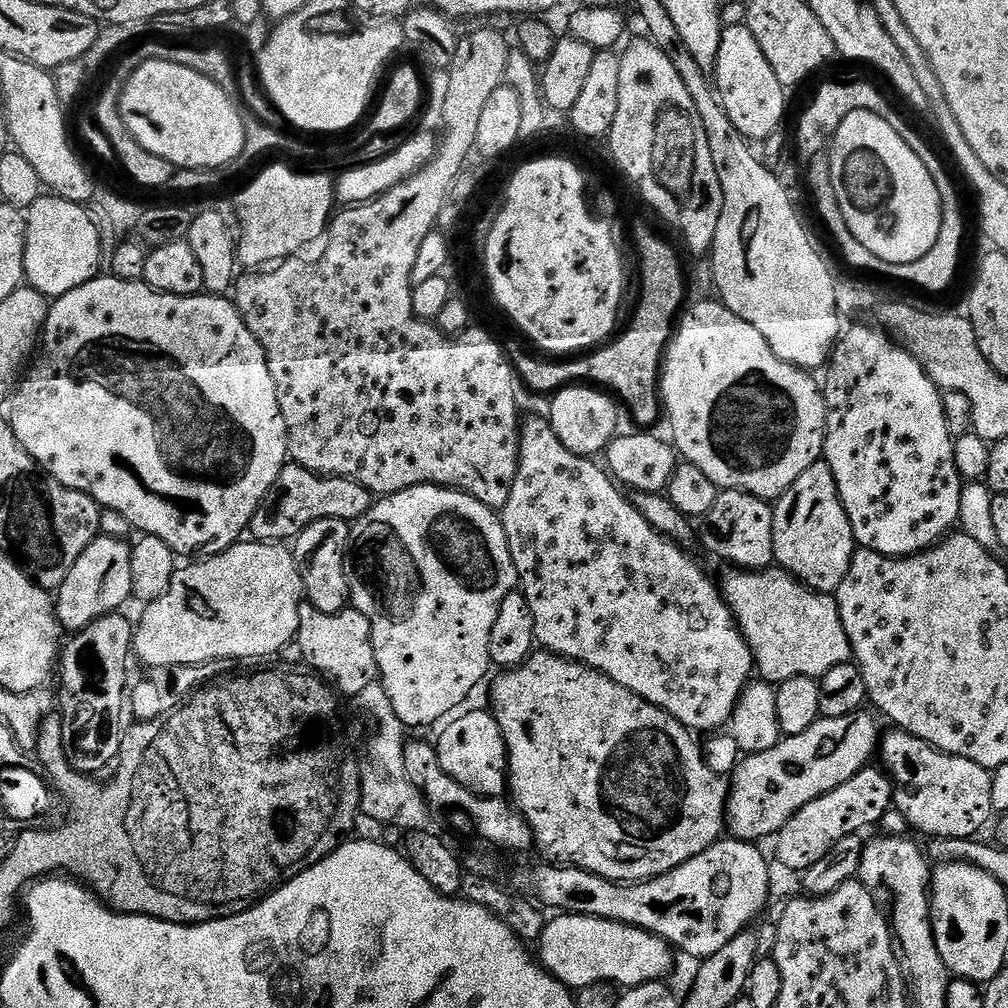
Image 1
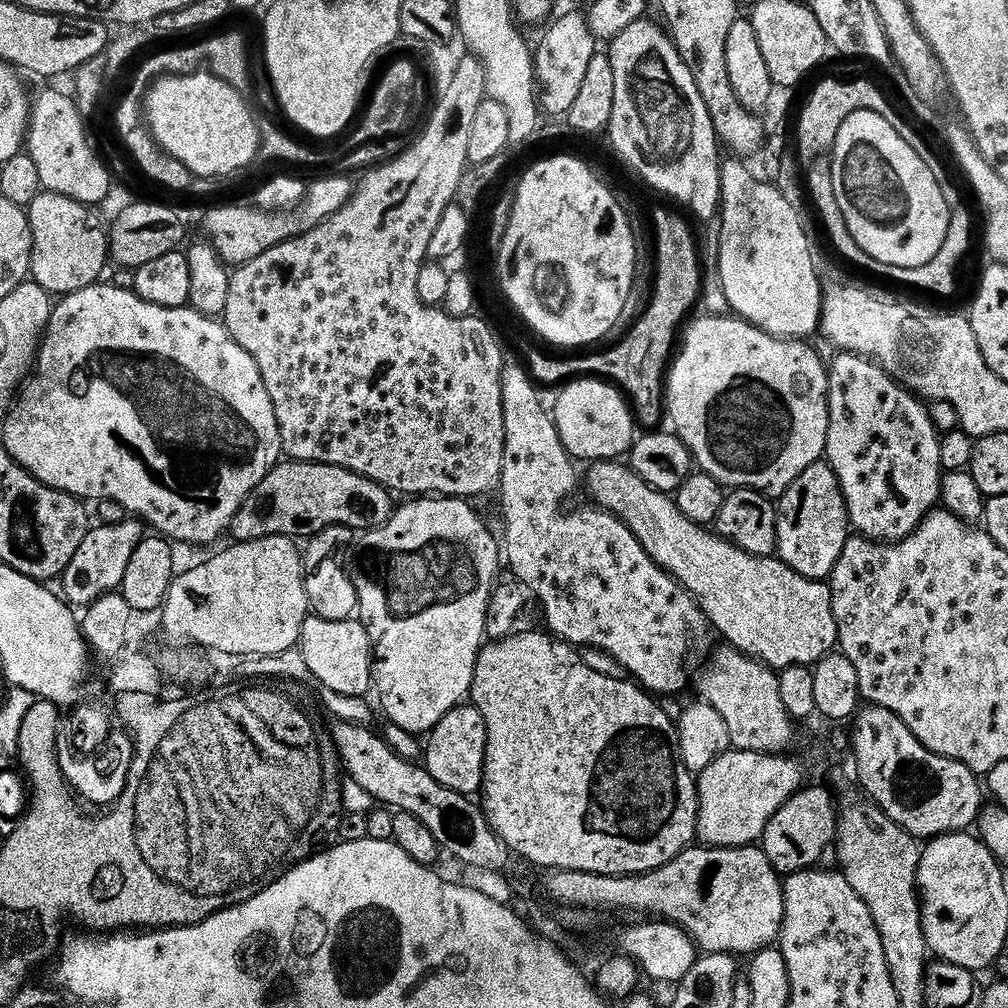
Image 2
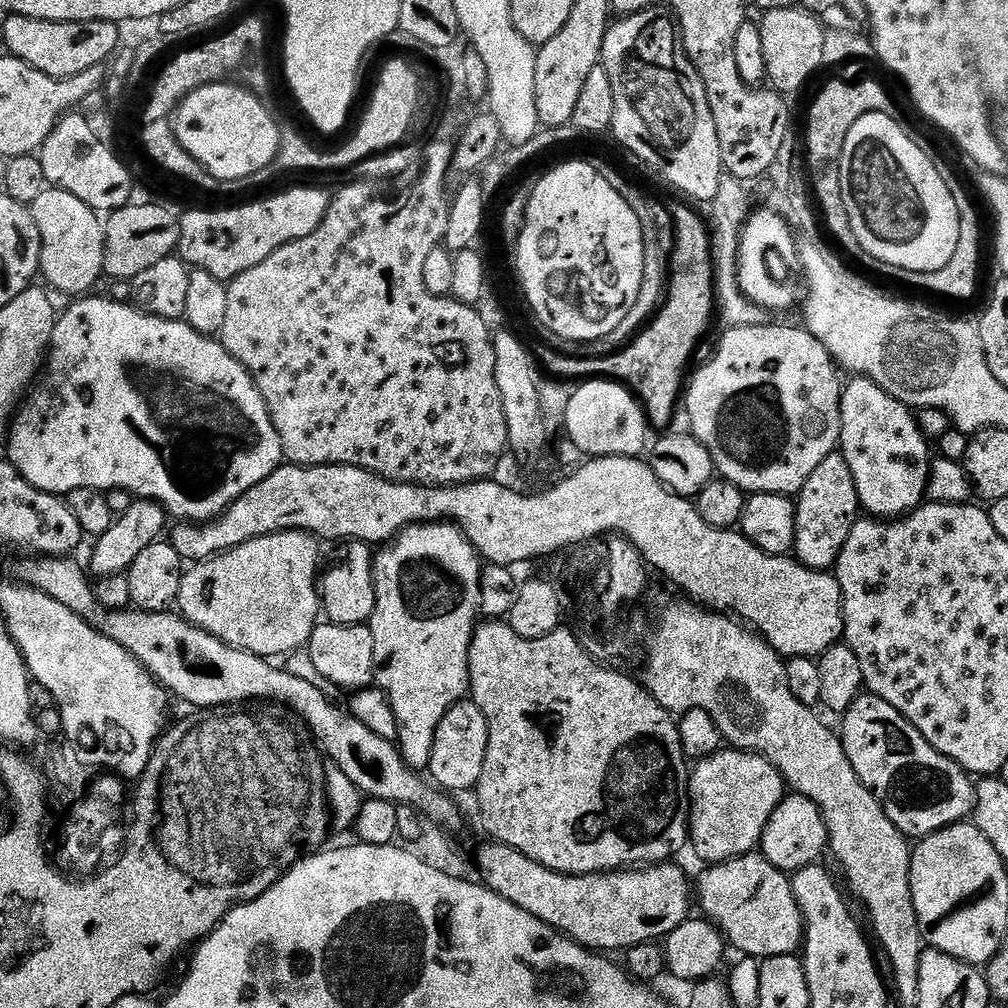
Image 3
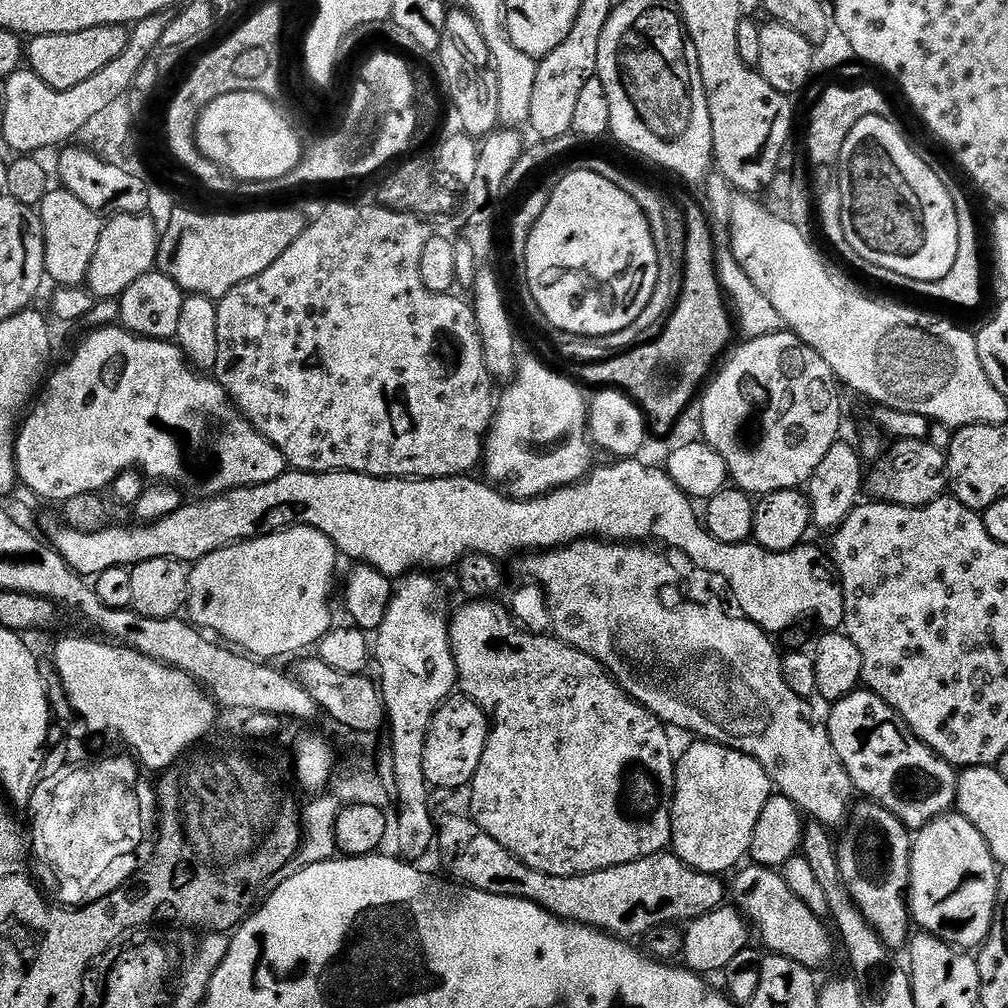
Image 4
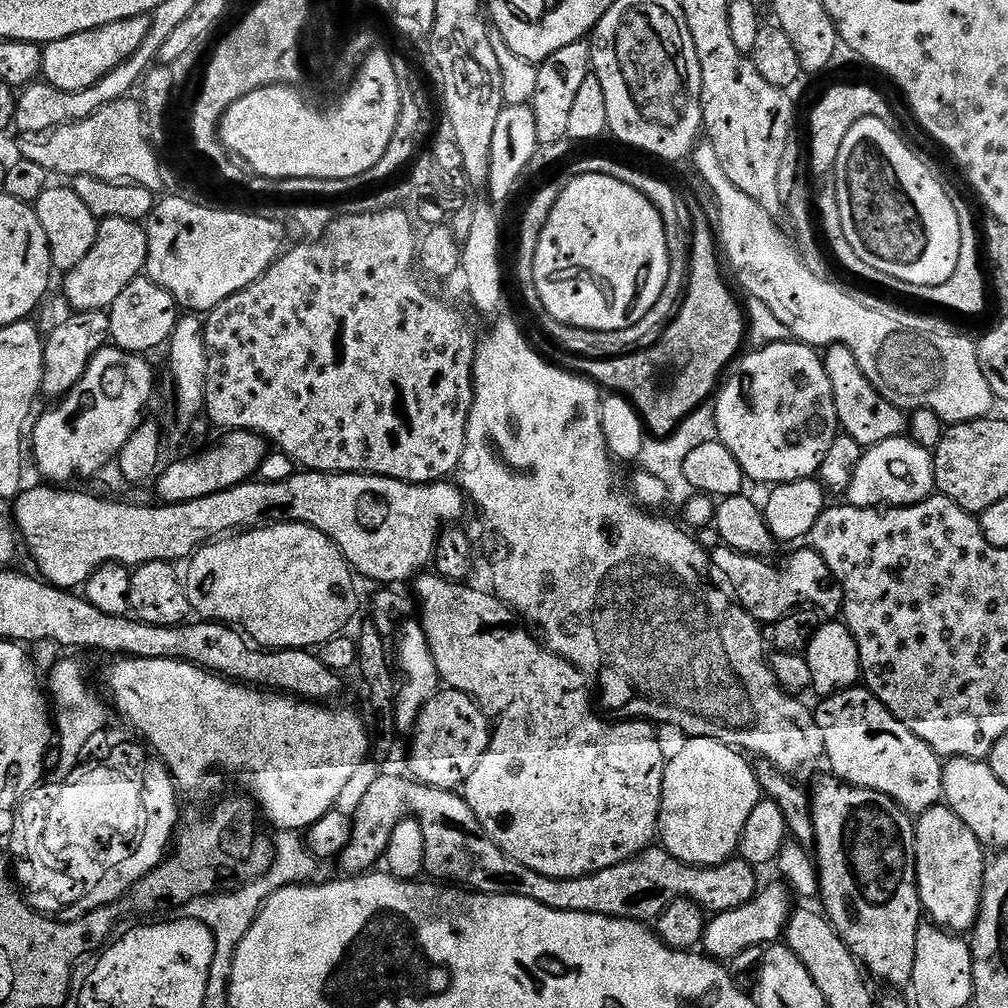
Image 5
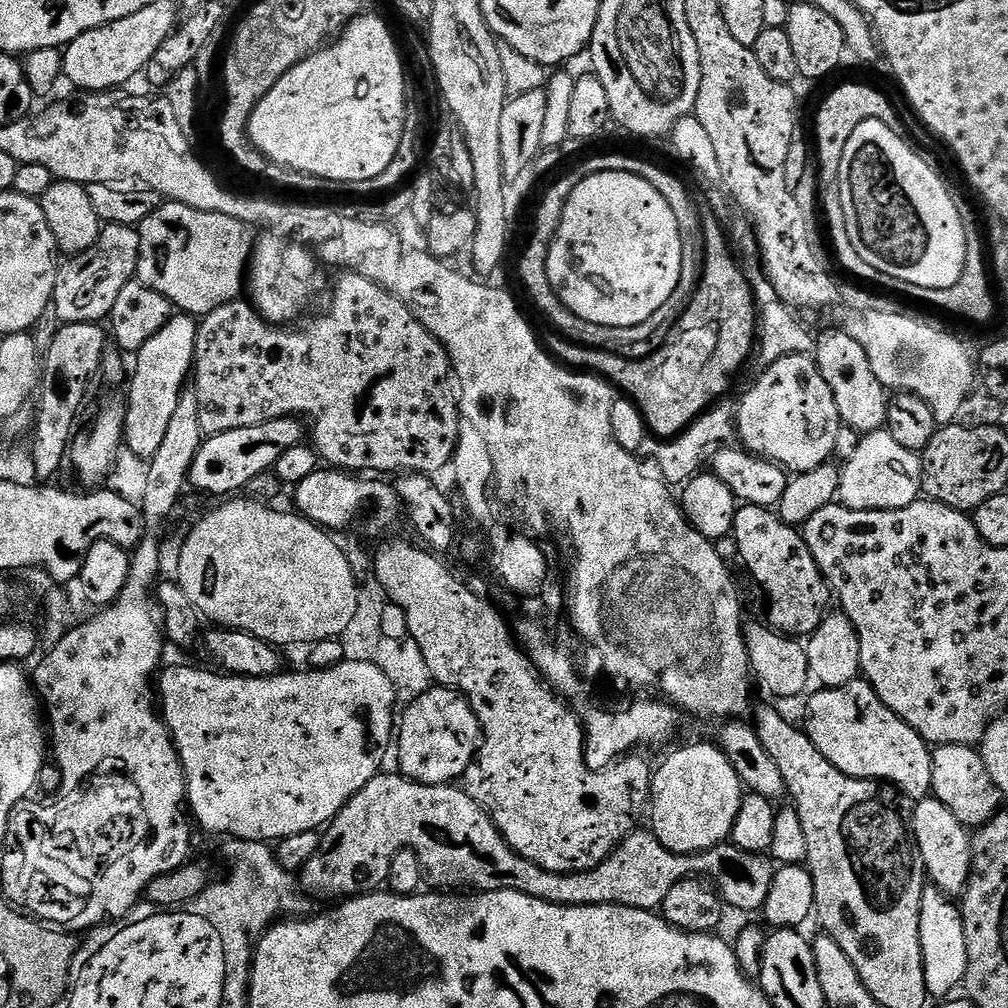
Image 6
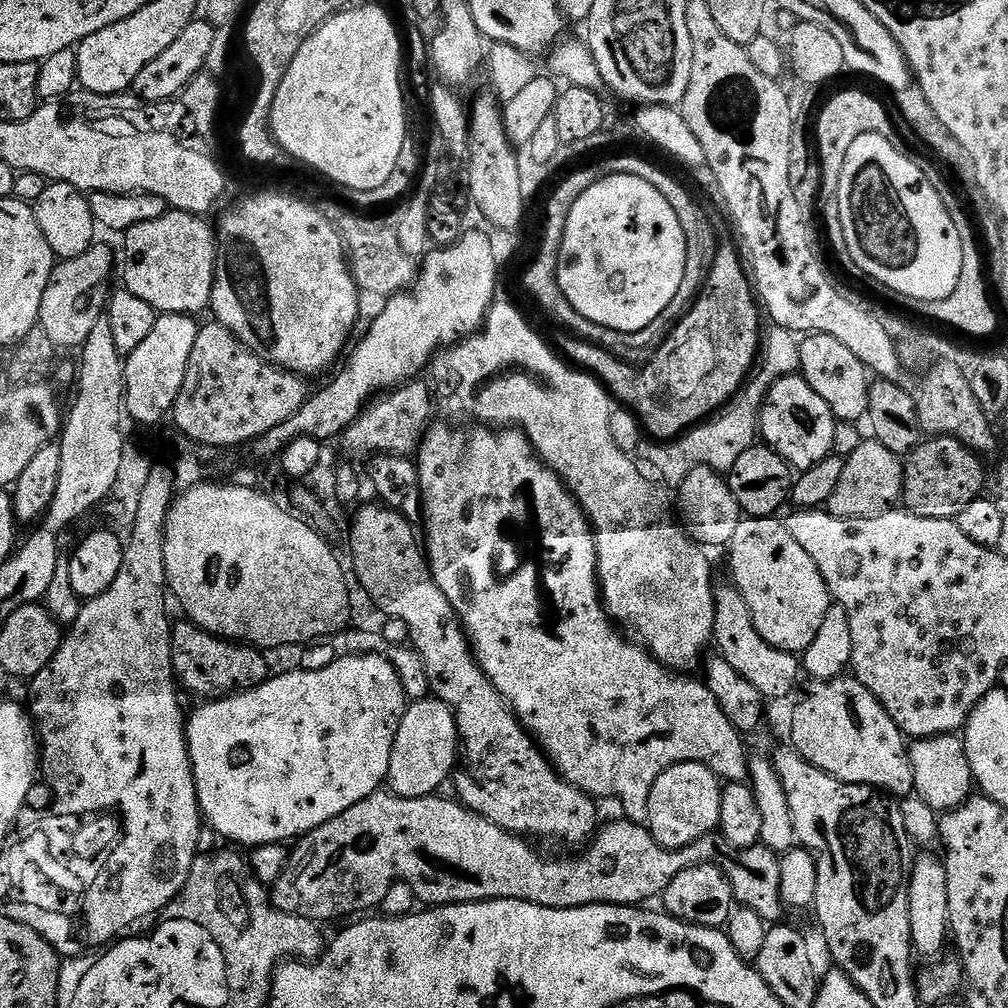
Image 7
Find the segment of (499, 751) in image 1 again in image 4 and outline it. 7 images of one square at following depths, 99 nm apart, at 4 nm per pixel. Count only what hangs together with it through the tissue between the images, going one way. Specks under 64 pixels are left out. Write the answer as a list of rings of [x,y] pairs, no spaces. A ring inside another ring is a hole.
[[[449,698],[444,701],[432,719],[426,738],[424,769],[429,785],[436,788],[460,788],[471,785],[486,750],[490,721],[484,709],[467,698]]]

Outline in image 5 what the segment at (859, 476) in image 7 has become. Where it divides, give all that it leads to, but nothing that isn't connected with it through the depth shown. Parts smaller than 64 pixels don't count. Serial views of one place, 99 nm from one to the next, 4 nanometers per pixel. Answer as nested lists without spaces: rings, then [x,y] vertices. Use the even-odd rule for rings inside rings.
[[[907,435],[895,436],[886,442],[878,442],[872,448],[865,448],[862,462],[858,462],[858,470],[854,470],[854,479],[846,493],[847,503],[853,508],[909,508],[912,504],[921,504],[936,492],[932,457],[929,449],[918,446]]]

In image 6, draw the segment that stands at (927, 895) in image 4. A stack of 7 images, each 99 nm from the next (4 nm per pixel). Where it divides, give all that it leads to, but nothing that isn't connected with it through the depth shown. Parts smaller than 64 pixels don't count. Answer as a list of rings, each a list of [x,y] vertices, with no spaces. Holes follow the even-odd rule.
[[[934,798],[917,800],[913,808],[916,809],[912,812],[912,820],[910,816],[910,835],[927,879],[945,896],[959,897],[968,884],[968,874],[972,867],[969,829],[960,824],[958,818],[954,818],[950,810],[946,810],[946,806],[942,806]]]

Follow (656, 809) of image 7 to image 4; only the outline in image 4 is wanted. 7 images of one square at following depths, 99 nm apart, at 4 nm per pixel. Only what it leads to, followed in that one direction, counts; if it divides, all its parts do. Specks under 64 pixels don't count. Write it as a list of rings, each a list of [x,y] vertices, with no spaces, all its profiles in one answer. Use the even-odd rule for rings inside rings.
[[[696,743],[700,744],[690,745],[676,762],[670,848],[695,871],[731,873],[741,863],[739,860],[748,856],[754,826],[758,826],[762,806],[774,795],[774,785],[754,757],[720,744]]]

